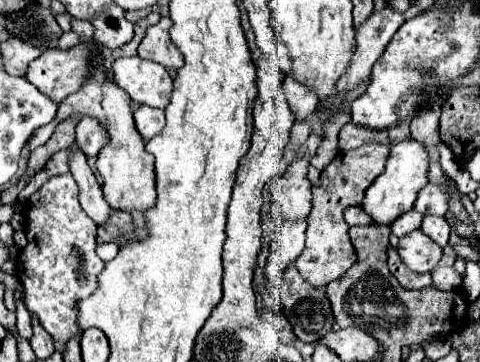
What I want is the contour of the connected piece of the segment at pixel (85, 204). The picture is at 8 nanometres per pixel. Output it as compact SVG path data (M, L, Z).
M71 145L71 149L73 149L73 157L71 157L69 165L71 165L71 173L73 173L75 181L79 183L81 207L95 221L95 225L105 225L109 221L111 207L103 199L101 187L97 185L95 175L87 165L87 157L81 153L81 149L77 145Z

